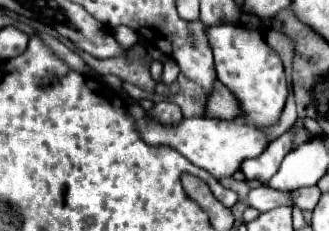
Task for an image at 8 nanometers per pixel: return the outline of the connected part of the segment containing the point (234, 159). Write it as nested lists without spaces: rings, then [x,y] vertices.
[[[222,25],[214,27],[208,31],[210,47],[214,51],[214,61],[216,61],[216,75],[218,79],[230,87],[232,93],[236,93],[242,115],[234,121],[202,121],[202,119],[182,119],[178,125],[162,125],[156,119],[150,119],[150,115],[140,107],[132,105],[130,115],[136,121],[136,129],[140,131],[138,135],[142,141],[148,141],[148,145],[168,145],[180,155],[184,155],[190,163],[194,163],[200,169],[206,169],[214,179],[226,179],[232,177],[238,169],[240,163],[248,157],[260,155],[264,147],[268,145],[264,133],[260,127],[270,125],[278,119],[288,87],[286,87],[286,77],[282,69],[280,57],[266,45],[264,37],[258,31],[250,31],[244,27],[232,27],[232,25]]]

